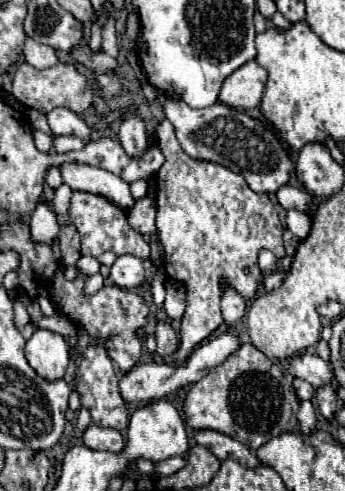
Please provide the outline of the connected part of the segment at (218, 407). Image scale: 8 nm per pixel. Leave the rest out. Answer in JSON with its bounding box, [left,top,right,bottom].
[185,343,299,451]

